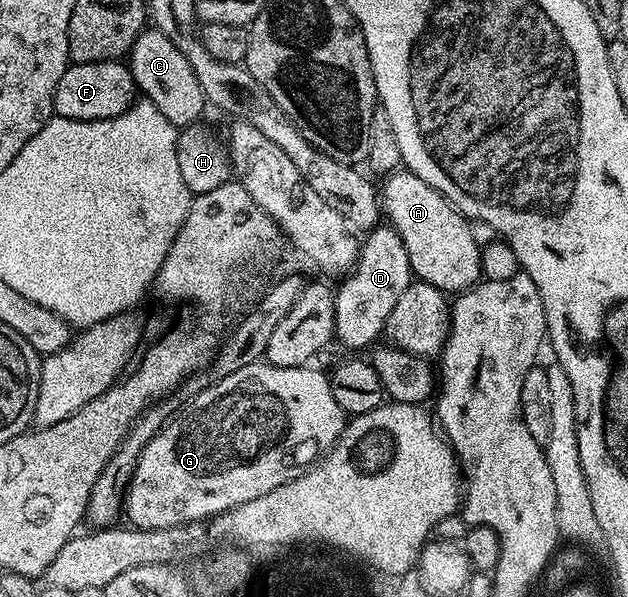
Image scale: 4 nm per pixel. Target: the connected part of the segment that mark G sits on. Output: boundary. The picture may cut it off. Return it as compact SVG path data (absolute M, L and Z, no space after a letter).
M261 359L246 367L238 367L238 371L234 371L230 375L213 380L212 384L195 394L191 398L192 402L177 417L175 414L164 428L146 443L141 451L136 470L128 484L127 493L124 494L122 513L126 519L128 516L127 524L138 529L169 529L179 525L207 522L209 519L217 517L219 513L227 513L228 510L238 507L242 503L250 503L250 499L258 499L258 495L266 495L266 491L274 491L274 487L284 485L293 477L299 477L303 470L323 457L340 438L340 432L344 430L346 424L346 414L342 411L342 407L338 407L338 402L334 400L334 391L329 374L323 373L320 369L312 368L308 365L278 367L277 365L269 365L267 360Z

